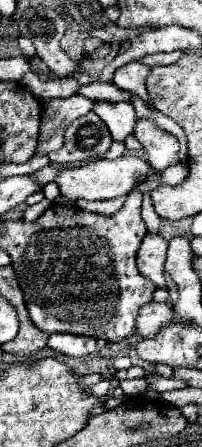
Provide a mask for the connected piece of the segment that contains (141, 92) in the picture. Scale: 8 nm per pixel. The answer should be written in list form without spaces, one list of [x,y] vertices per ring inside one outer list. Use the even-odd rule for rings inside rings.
[[[129,62],[129,64],[125,64],[125,66],[121,66],[121,68],[115,70],[113,84],[117,88],[121,88],[121,90],[129,90],[129,92],[137,94],[139,98],[143,98],[145,105],[150,110],[153,110],[151,101],[147,92],[145,92],[145,78],[147,78],[149,70],[151,68],[145,66],[145,64],[141,64],[141,62]]]

